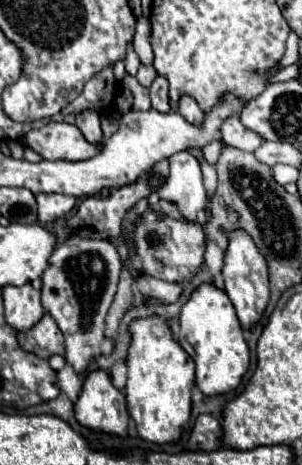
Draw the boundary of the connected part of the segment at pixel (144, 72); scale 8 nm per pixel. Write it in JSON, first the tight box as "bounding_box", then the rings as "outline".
{"bounding_box":[137,64,157,86],"outline":[[[141,64],[139,66],[139,72],[137,72],[137,80],[139,80],[139,84],[143,84],[143,86],[151,86],[151,82],[155,80],[155,76],[157,76],[157,70],[153,68],[153,66],[145,66],[145,64]]]}

